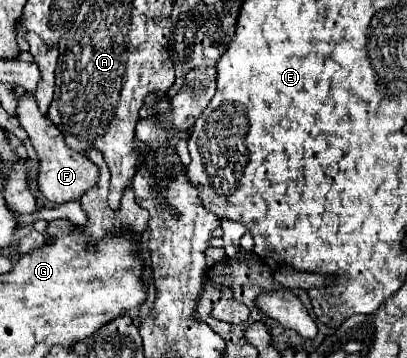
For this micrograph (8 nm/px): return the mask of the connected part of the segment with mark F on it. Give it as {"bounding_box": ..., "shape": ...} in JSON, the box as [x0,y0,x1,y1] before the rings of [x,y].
{"bounding_box":[16,95,98,203],"shape":[[[24,95],[18,103],[16,117],[20,119],[20,125],[28,133],[36,157],[38,157],[38,189],[40,193],[52,201],[52,203],[68,203],[68,201],[78,201],[88,189],[92,189],[98,181],[98,167],[84,155],[74,153],[72,149],[66,147],[64,135],[56,129],[56,125],[38,111],[34,95]]]}

